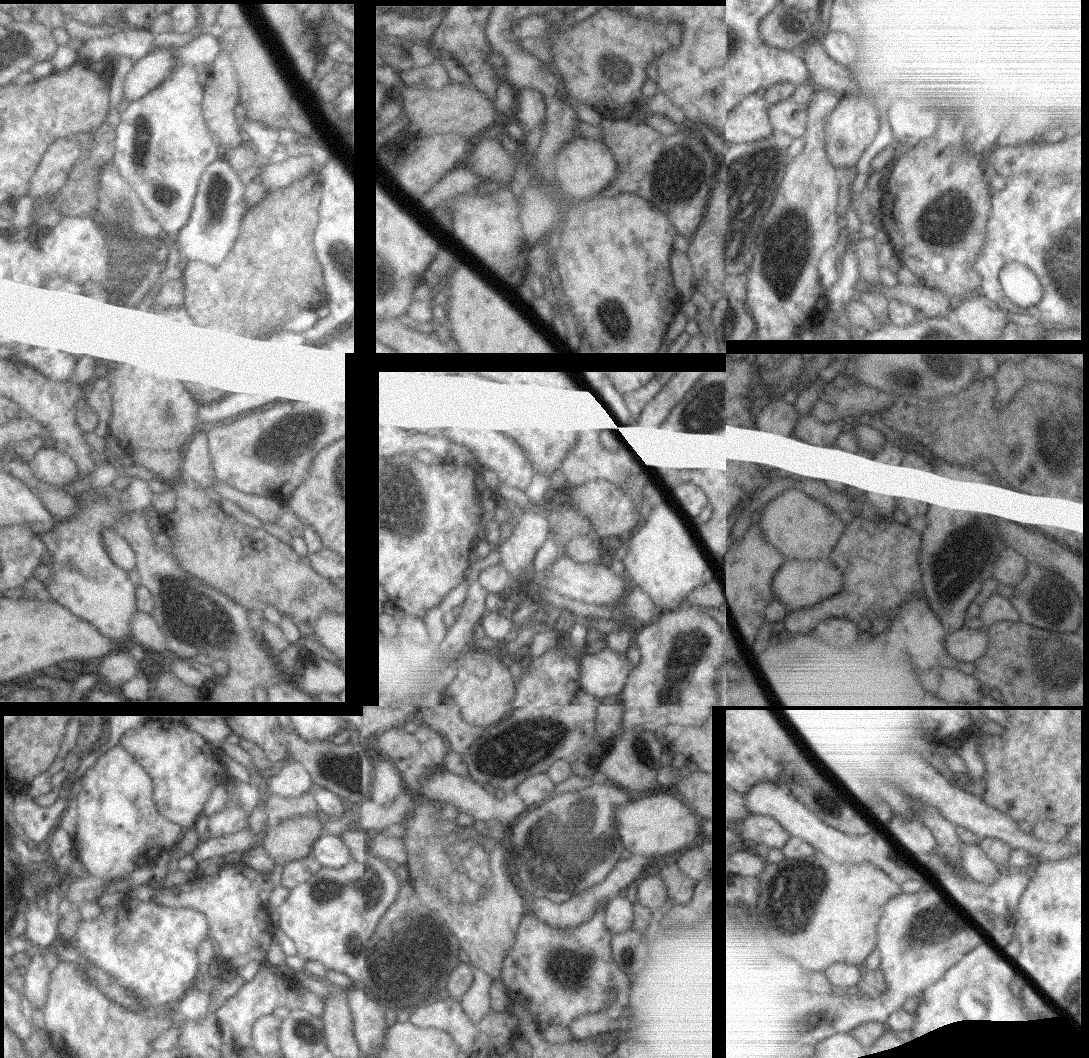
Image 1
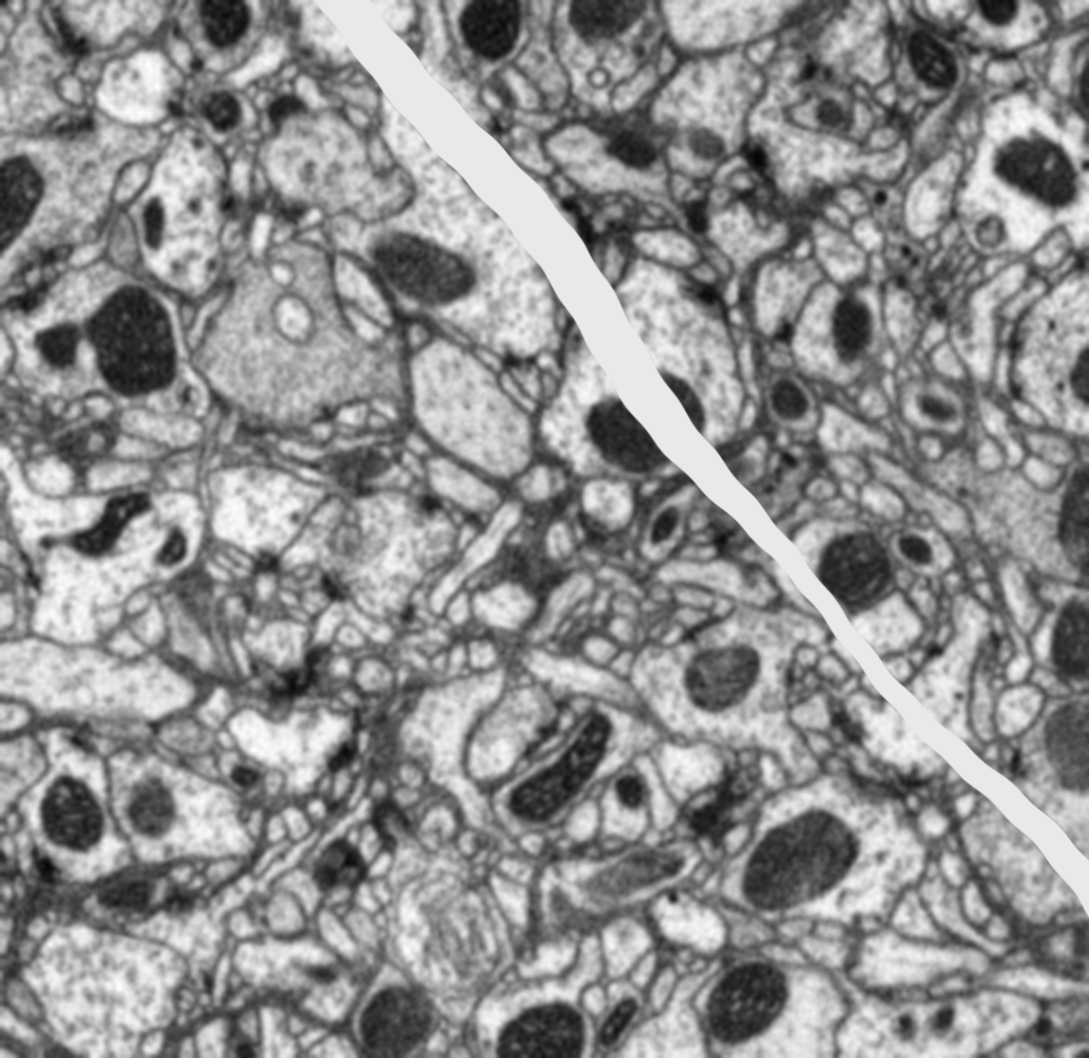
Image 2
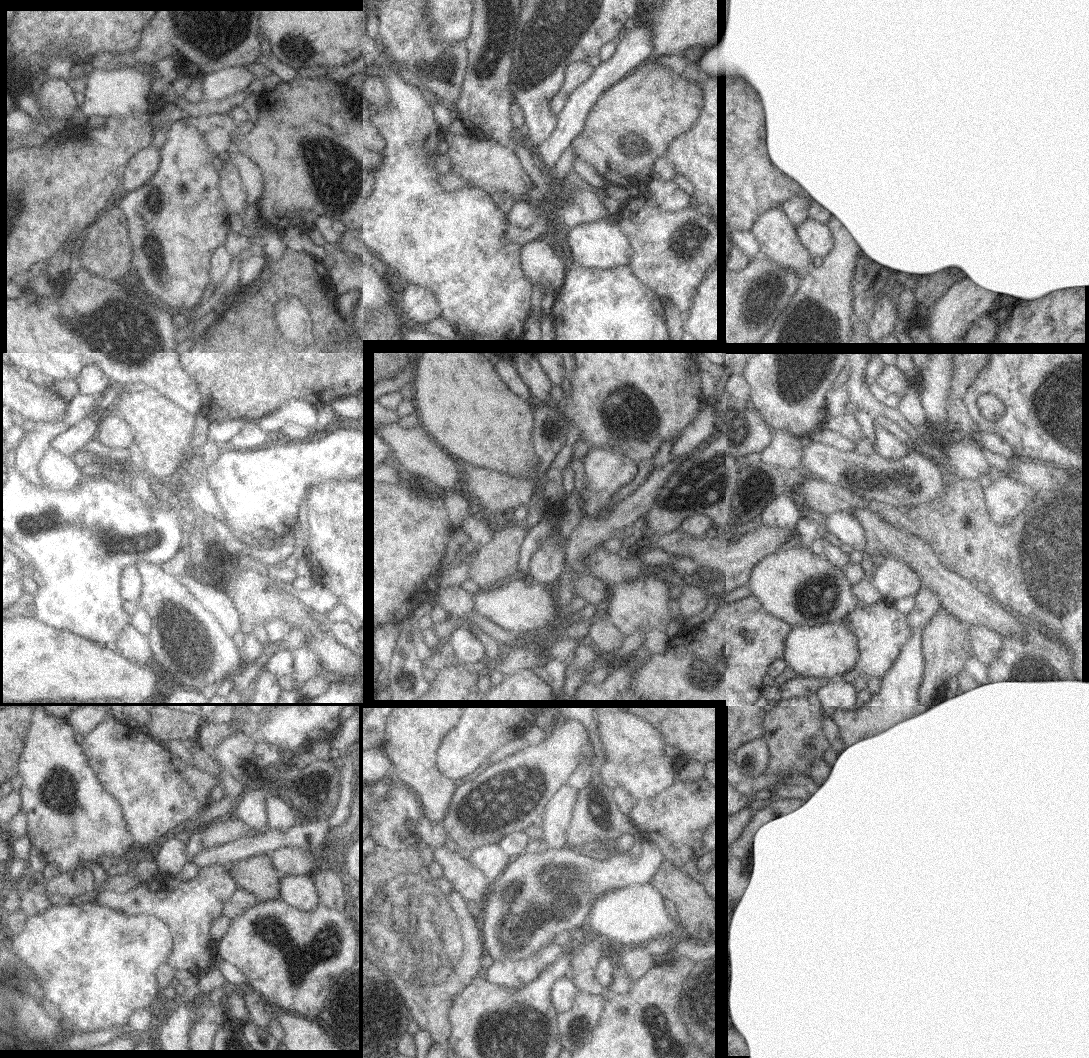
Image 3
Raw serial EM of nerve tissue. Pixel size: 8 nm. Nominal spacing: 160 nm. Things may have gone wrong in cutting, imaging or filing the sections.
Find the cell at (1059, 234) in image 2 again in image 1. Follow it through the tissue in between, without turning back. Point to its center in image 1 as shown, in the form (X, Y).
(1031, 121)

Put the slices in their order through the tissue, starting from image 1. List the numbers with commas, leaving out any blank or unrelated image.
1, 3, 2

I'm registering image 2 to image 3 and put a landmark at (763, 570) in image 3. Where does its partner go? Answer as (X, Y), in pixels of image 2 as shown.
(813, 551)

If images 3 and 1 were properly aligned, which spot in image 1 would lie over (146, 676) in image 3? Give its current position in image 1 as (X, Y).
(141, 639)

